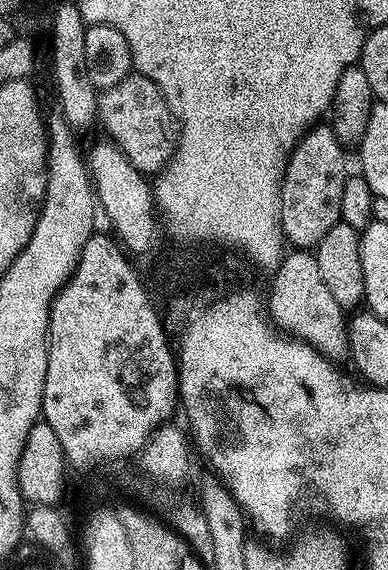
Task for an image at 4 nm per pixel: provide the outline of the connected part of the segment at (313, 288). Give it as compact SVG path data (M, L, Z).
M291 249L284 254L282 261L279 262L279 266L274 268L273 274L275 275L271 279L271 292L265 295L265 307L269 312L270 318L274 320L280 328L283 328L286 332L294 333L298 338L304 342L311 343L314 347L318 348L323 355L326 355L328 359L335 361L338 360L338 355L341 357L347 355L347 320L348 316L345 314L345 309L341 305L337 305L336 299L333 297L333 293L329 293L329 285L325 285L324 279L321 277L321 269L317 269L317 261L314 254L307 249Z

